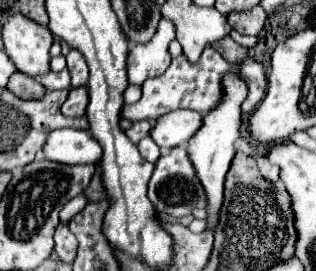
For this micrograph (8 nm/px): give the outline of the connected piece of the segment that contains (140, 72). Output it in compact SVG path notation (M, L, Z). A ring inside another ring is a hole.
M160 20L158 32L148 44L136 44L128 52L128 82L142 84L148 78L156 78L170 66L168 44L176 38L172 20Z

